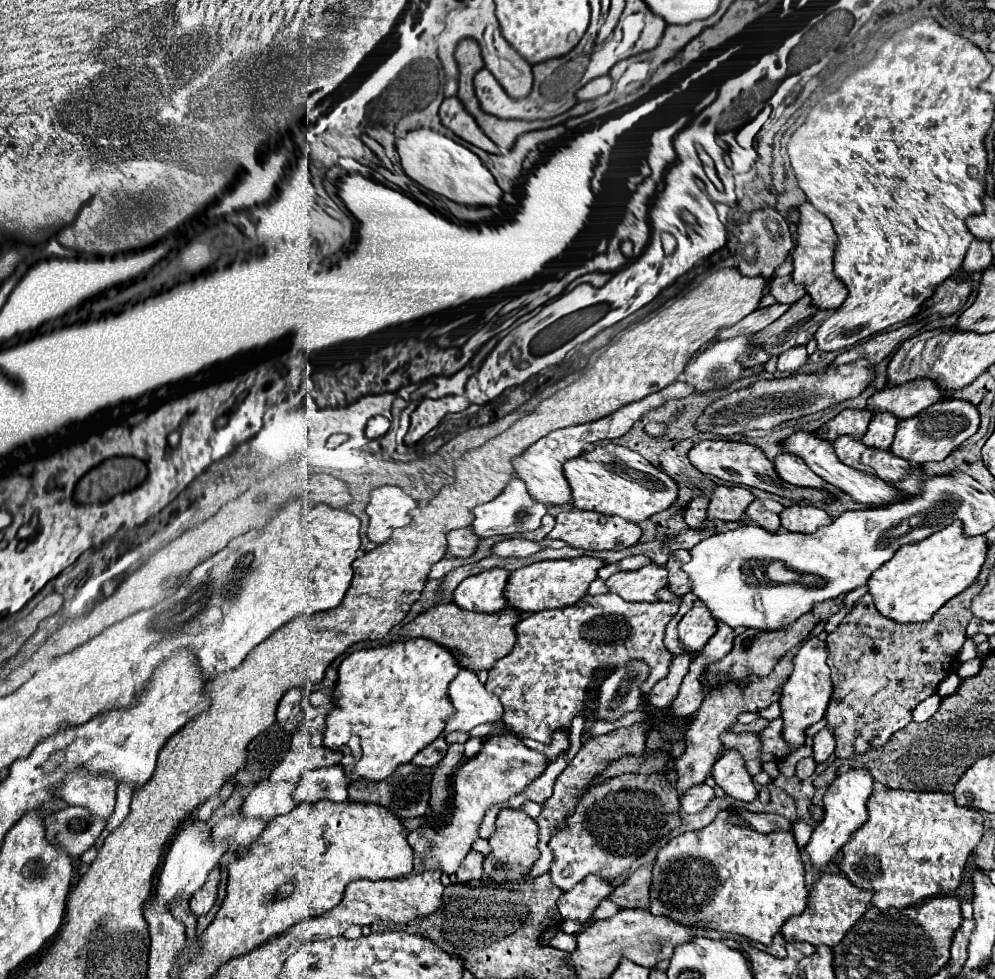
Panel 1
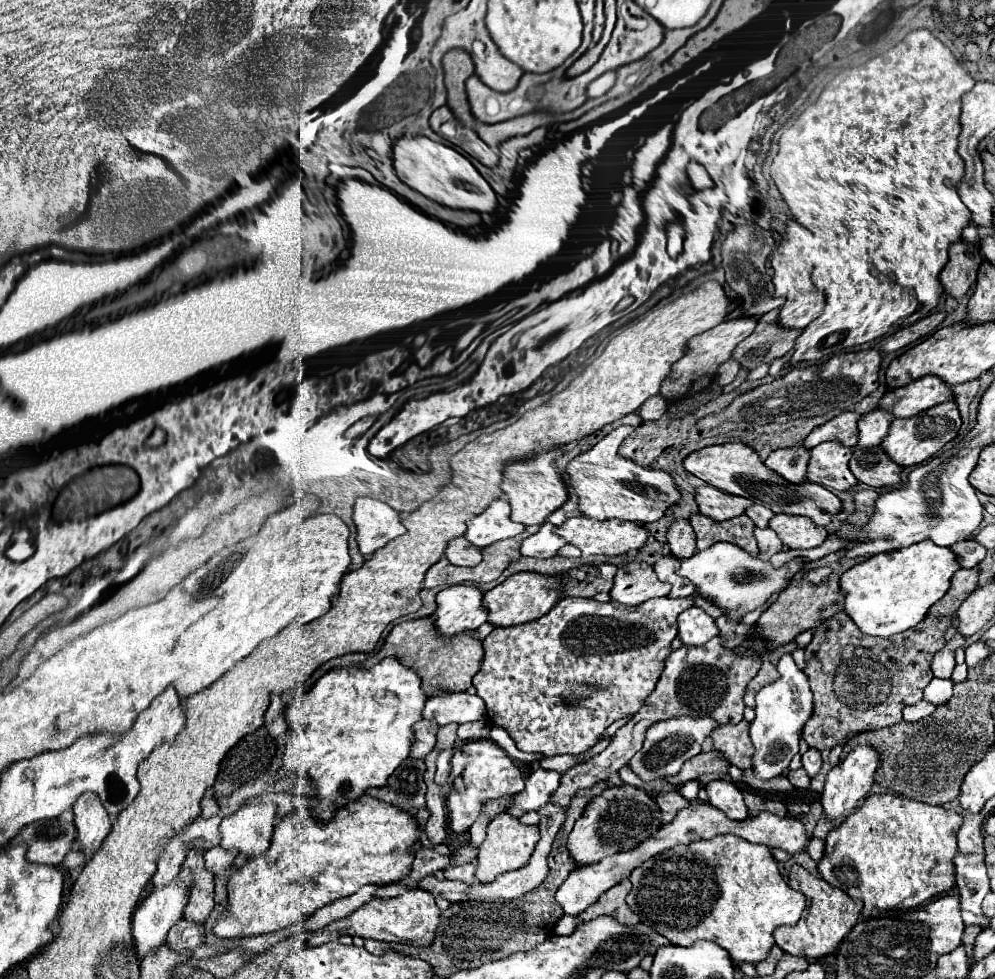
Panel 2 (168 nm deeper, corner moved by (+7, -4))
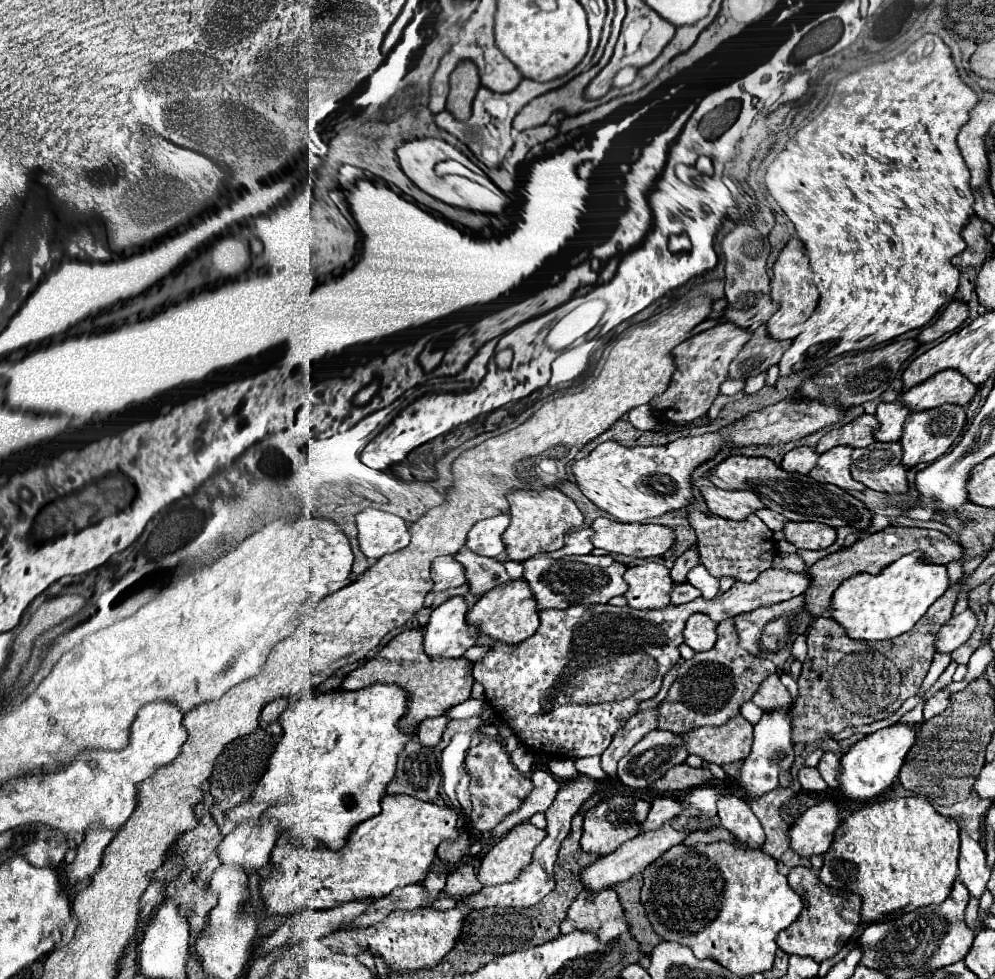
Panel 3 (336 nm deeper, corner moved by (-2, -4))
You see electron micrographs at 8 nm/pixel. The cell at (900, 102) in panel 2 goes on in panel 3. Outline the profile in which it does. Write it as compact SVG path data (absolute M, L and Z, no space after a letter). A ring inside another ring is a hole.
M926 34L920 40L916 40L908 50L894 56L892 60L866 66L842 78L836 84L826 110L822 110L812 122L800 128L788 140L786 148L776 156L776 160L768 166L766 176L764 176L764 186L772 194L772 198L780 204L780 208L786 212L786 216L792 220L792 224L796 226L796 236L802 242L806 256L810 258L812 278L820 292L820 302L814 314L804 322L804 330L792 340L788 352L784 352L782 360L778 362L780 378L790 376L800 370L816 368L828 362L830 358L842 356L844 352L872 350L888 340L894 340L906 334L908 330L922 328L940 312L942 306L952 302L954 292L958 288L958 278L960 278L960 268L952 264L952 258L964 252L966 242L962 240L962 226L974 214L972 210L974 196L970 192L970 170L966 168L966 162L962 160L962 154L956 146L956 136L960 128L968 122L970 108L974 108L974 104L976 104L976 94L972 92L972 88L968 88L960 80L956 66L952 62L952 56L950 56L950 48L942 42L940 36Z

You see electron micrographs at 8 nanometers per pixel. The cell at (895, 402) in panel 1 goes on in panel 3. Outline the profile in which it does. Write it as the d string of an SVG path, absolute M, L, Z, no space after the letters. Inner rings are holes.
M942 370L926 382L906 390L900 400L908 404L910 410L928 410L942 404L966 406L976 392L978 388L958 370Z

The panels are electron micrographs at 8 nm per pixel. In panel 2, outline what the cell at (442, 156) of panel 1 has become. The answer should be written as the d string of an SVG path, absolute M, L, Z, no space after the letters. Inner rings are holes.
M401 136L393 146L393 166L407 186L443 206L473 212L493 212L497 206L495 192L477 168L463 154L441 142L433 142L425 136ZM461 184L471 184L475 190L467 190Z

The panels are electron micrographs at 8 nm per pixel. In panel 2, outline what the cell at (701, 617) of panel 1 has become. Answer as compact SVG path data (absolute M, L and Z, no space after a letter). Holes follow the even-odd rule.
M691 606L685 612L681 612L677 622L679 622L677 638L687 646L701 646L711 638L719 636L715 620L703 608L697 606Z

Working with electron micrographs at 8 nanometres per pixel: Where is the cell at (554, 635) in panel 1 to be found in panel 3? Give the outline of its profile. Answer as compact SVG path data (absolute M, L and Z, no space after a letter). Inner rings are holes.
M768 568L758 580L746 584L736 582L728 592L704 600L696 598L682 606L668 606L664 610L634 610L630 606L616 608L610 604L598 606L570 606L568 610L542 610L540 626L536 634L518 646L498 644L486 652L482 662L474 664L472 676L484 686L486 702L492 710L514 730L532 750L550 752L556 756L584 758L600 756L614 734L624 728L626 720L638 712L642 700L650 700L658 694L664 674L678 662L678 646L684 642L682 630L688 616L702 612L714 622L734 618L754 608L770 606L776 602L800 596L810 586L812 576L806 570L792 572L782 568ZM642 650L658 662L656 680L644 690L632 694L626 700L610 704L570 704L566 688L580 670L588 670L598 664L606 664L620 654Z

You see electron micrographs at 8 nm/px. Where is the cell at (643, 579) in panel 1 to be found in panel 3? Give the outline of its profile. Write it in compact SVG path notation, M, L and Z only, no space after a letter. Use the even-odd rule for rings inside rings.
M644 562L626 570L624 580L628 582L628 592L624 594L628 606L636 610L658 610L670 604L672 580L670 570L658 562Z

